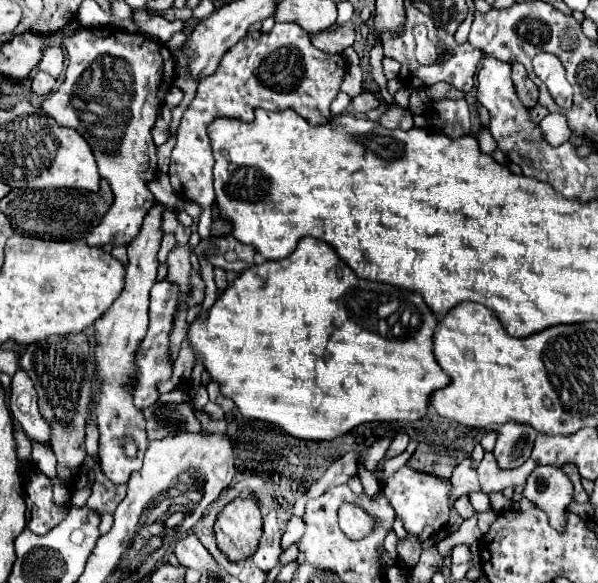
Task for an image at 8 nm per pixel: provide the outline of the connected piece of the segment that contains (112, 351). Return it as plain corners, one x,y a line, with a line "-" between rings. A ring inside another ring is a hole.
162,204
152,206
152,212
148,212
140,234
132,244
128,244
128,268
126,268
126,280
124,280
124,290
122,294
114,300
114,304
94,322
96,328
96,364
98,364
98,374
102,380
100,394
96,394
96,406
92,414
98,420
100,428
100,464
104,474
116,482
116,484
126,484
130,474
134,470
142,468
142,458
146,450
146,432
144,432
144,416
142,412
132,404
132,396
128,394
128,386
134,382
136,376
136,366
134,366
134,352
140,344
140,340
146,334
148,328
148,300
150,300
150,288
156,282
156,270
158,270
158,248
160,248
160,214
166,208
-
128,442
134,442
138,452
134,458
126,456
124,446

